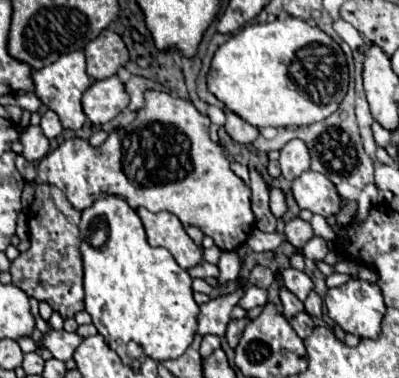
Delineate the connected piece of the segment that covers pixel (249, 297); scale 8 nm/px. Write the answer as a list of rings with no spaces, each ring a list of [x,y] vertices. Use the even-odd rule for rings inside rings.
[[[250,285],[248,289],[246,289],[246,293],[242,295],[242,299],[238,301],[238,305],[242,307],[242,309],[252,309],[256,307],[256,305],[265,305],[268,302],[268,293],[264,289],[260,289],[260,287],[254,287],[254,285]]]

